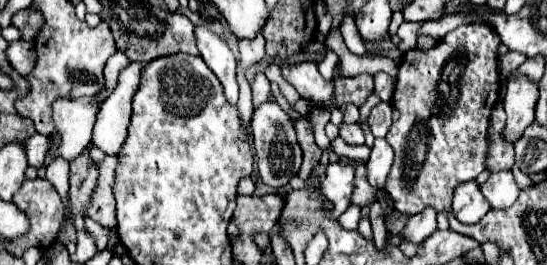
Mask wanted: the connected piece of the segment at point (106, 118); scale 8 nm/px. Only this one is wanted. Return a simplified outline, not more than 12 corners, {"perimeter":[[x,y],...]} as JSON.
{"perimeter":[[141,64],[119,74],[97,114],[91,144],[117,154],[127,138]]}

